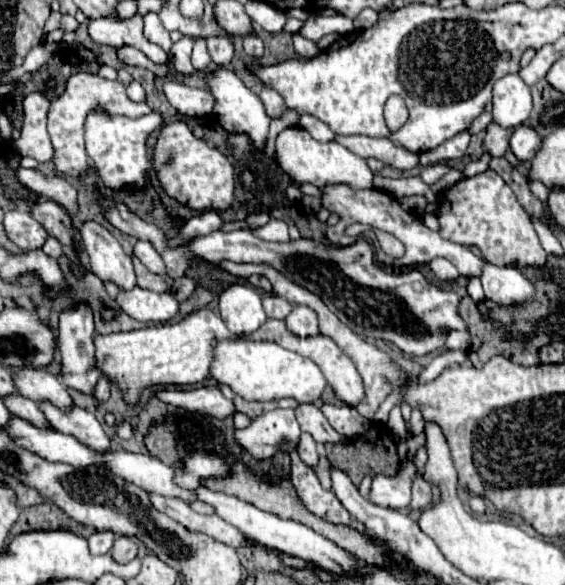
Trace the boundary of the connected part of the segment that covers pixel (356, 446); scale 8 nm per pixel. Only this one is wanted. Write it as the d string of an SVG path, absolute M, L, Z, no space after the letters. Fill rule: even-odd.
M371 428L363 438L349 440L347 444L325 444L325 448L331 464L343 470L355 486L361 484L365 474L395 476L399 470L397 444L387 432L381 434L377 428ZM385 448L387 454L383 454Z

